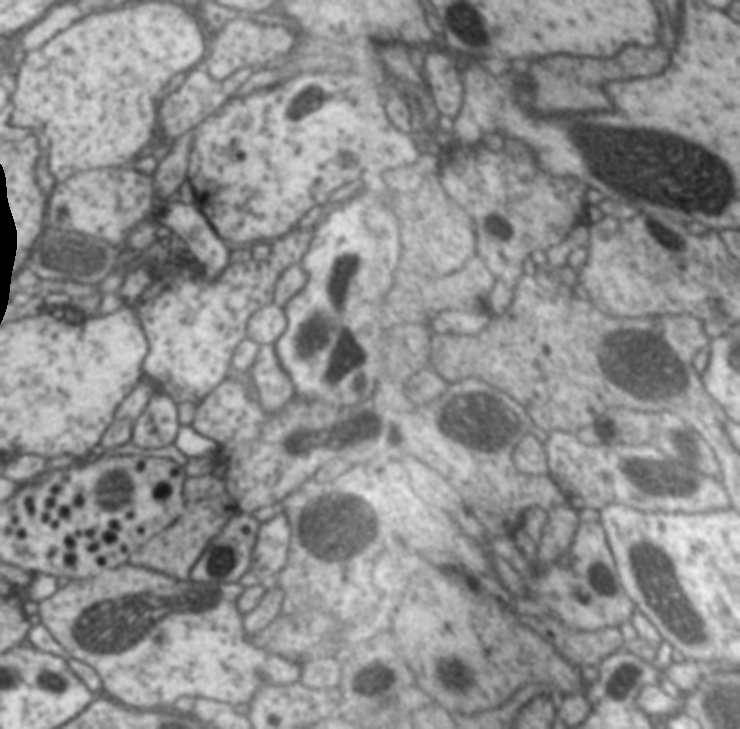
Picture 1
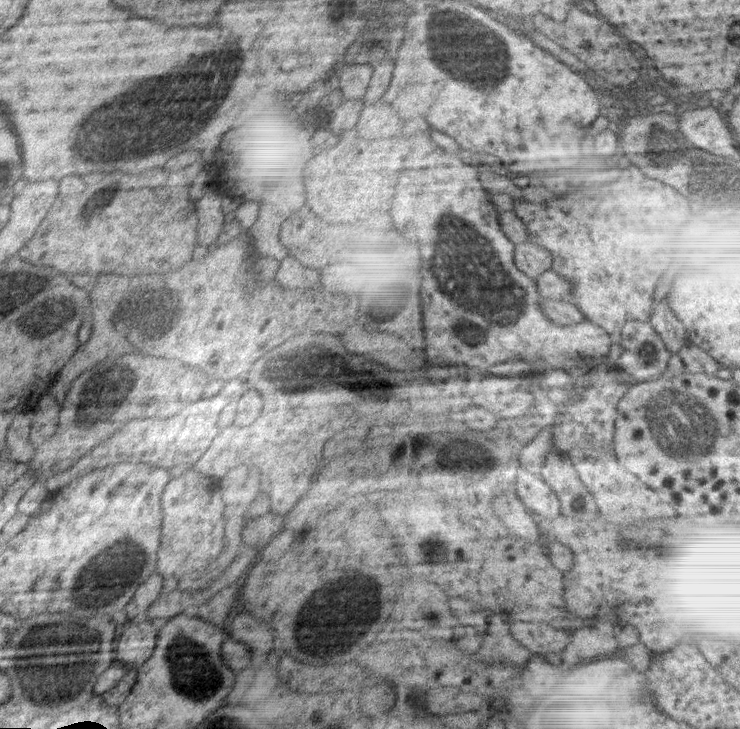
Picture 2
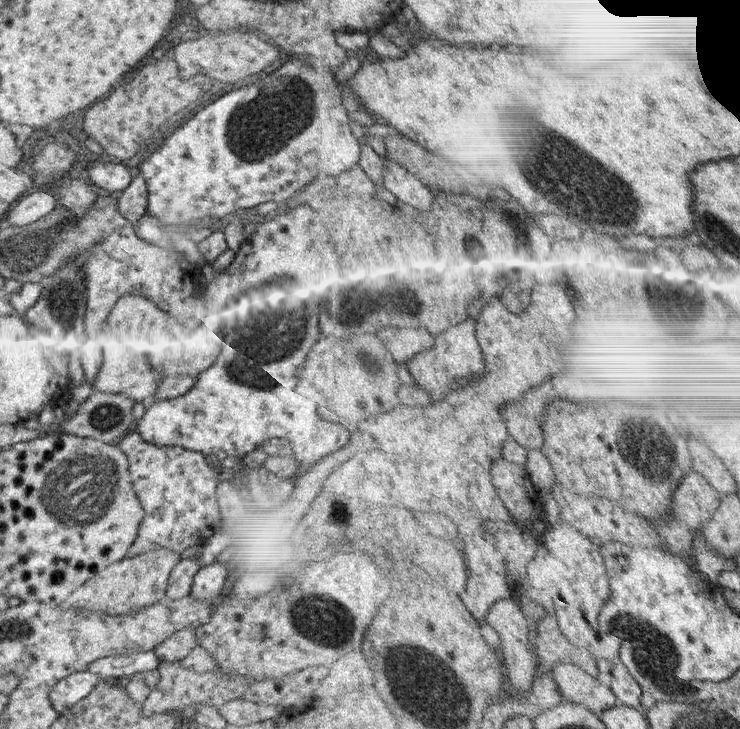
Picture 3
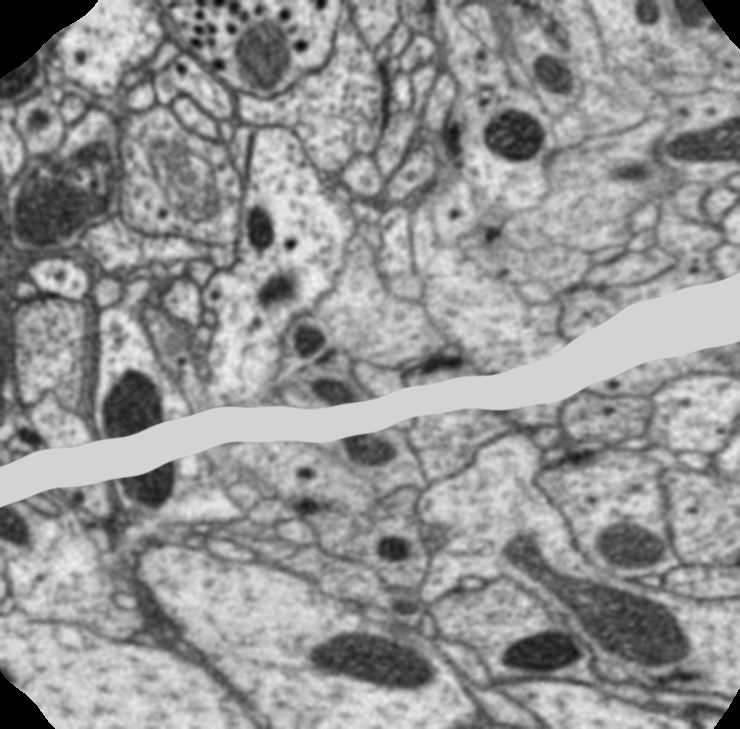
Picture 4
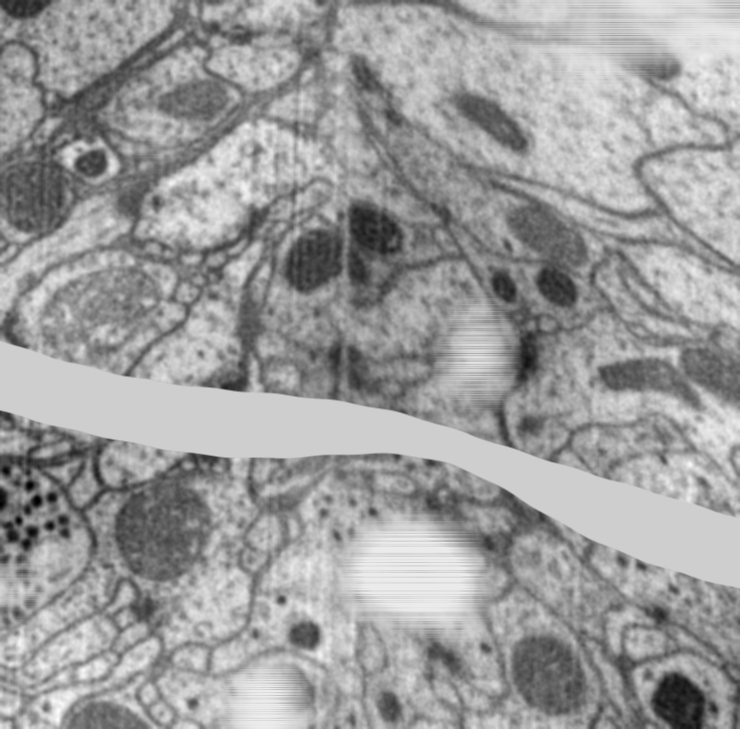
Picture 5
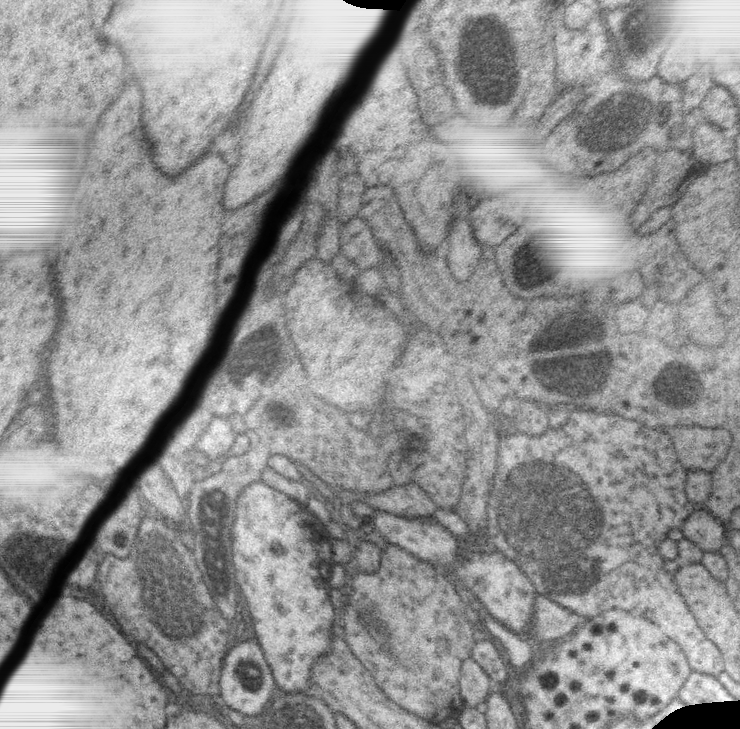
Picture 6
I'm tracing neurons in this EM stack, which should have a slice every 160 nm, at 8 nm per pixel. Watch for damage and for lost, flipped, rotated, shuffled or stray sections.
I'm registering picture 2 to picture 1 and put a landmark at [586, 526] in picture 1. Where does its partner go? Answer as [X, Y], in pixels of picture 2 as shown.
[211, 468]

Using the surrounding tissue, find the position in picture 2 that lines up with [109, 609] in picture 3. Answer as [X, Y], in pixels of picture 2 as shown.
[653, 548]

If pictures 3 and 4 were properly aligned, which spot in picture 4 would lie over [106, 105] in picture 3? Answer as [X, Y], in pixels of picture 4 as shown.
[16, 327]

